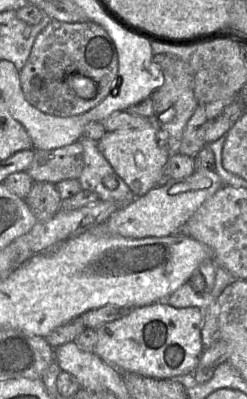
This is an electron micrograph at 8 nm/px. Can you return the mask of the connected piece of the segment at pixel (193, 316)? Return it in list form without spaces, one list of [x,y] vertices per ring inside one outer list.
[[[155,303],[135,308],[126,315],[96,329],[95,353],[119,371],[157,379],[189,375],[203,355],[201,328],[203,310],[197,307],[175,308]]]

